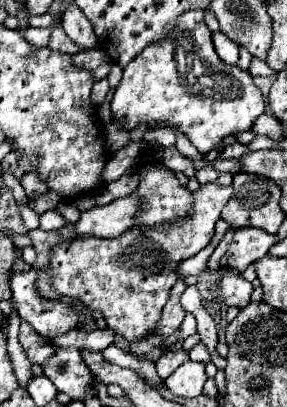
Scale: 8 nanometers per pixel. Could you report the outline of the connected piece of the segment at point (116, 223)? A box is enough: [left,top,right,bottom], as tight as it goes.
[76,193,142,239]

